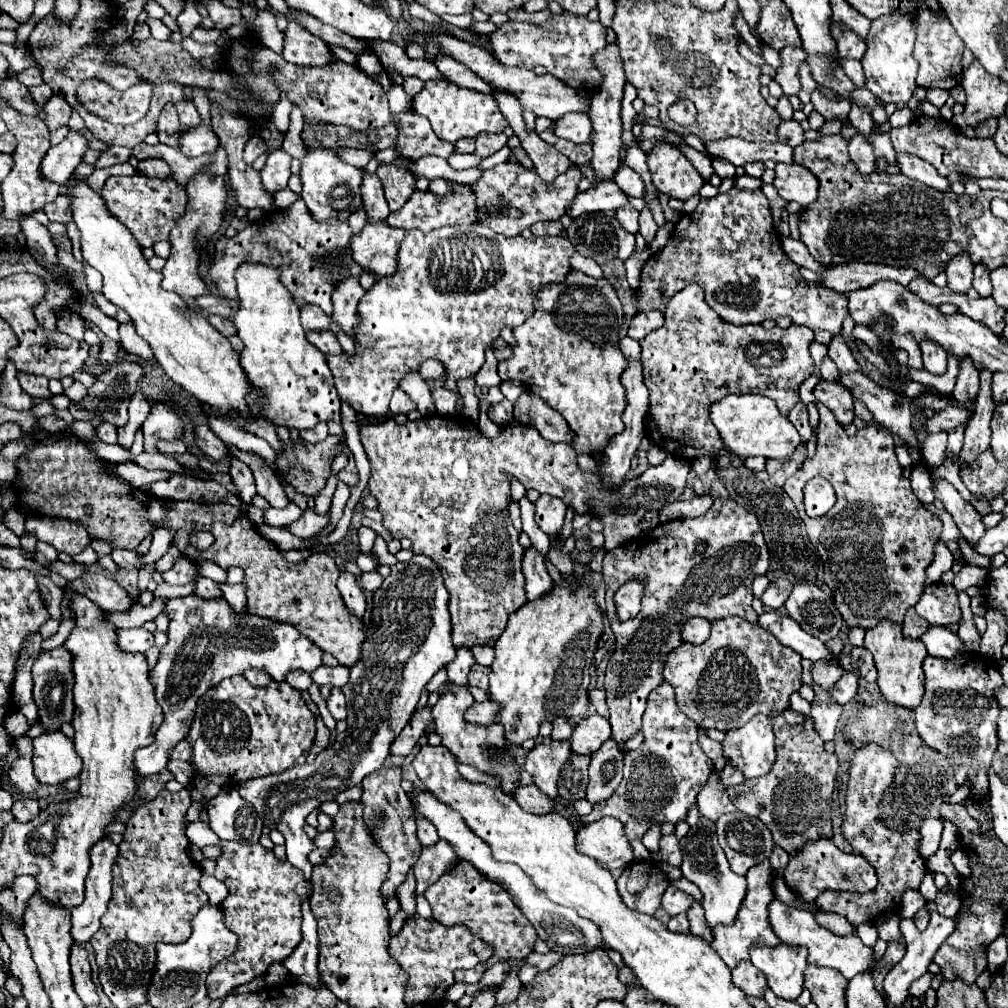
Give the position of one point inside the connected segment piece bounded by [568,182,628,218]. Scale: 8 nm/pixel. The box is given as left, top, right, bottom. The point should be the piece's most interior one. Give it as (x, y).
(609, 197)

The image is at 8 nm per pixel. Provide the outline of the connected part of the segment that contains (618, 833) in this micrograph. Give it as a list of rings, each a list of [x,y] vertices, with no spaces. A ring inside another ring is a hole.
[[[600,818],[598,822],[582,826],[576,834],[576,848],[580,850],[580,854],[594,858],[608,870],[622,870],[632,862],[632,846],[624,838],[624,826],[620,826],[620,820],[616,818]]]

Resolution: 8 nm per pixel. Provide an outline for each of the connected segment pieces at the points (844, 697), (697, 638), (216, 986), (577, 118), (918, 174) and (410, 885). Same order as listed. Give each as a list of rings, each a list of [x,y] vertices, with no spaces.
[[[844,672],[844,676],[836,682],[836,688],[832,690],[832,698],[838,704],[846,704],[856,694],[858,694],[858,676],[854,672]]]
[[[690,618],[690,620],[684,624],[682,634],[684,634],[684,640],[686,640],[686,642],[702,644],[702,642],[708,640],[710,630],[712,630],[712,624],[710,624],[708,620],[702,620],[702,618]]]
[[[218,840],[218,844],[224,852],[216,862],[214,876],[222,880],[230,892],[220,910],[226,926],[238,934],[240,946],[228,962],[220,962],[220,966],[214,966],[212,974],[208,974],[206,986],[212,1000],[224,998],[232,988],[266,974],[272,962],[282,962],[292,954],[302,938],[300,902],[312,892],[312,886],[304,882],[304,876],[288,860],[278,860],[272,850],[266,850],[260,844],[248,846],[224,840]]]
[[[568,112],[556,120],[556,136],[574,144],[588,144],[592,134],[592,120],[584,112]]]
[[[898,154],[896,158],[898,158],[898,166],[904,176],[918,180],[938,192],[950,192],[950,182],[944,176],[936,174],[936,170],[928,162],[920,160],[916,156],[910,156],[910,154]]]
[[[410,872],[408,878],[406,878],[406,882],[396,890],[396,898],[398,898],[400,908],[406,914],[406,918],[414,918],[416,916],[416,894],[414,894],[414,886],[416,886],[416,880],[412,878],[412,872]]]

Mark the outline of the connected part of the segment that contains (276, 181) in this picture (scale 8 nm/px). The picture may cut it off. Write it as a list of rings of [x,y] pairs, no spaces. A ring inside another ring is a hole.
[[[282,148],[274,150],[268,156],[266,166],[260,170],[262,186],[268,194],[276,194],[286,188],[288,178],[290,178],[290,160],[292,160],[292,156],[288,152],[284,152]]]

